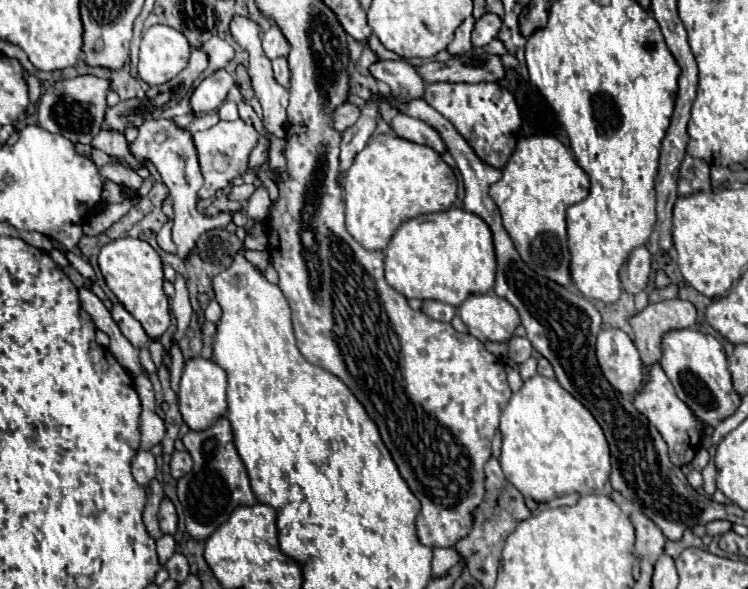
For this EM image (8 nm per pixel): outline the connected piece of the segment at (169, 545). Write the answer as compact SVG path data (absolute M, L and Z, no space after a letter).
M162 536L160 540L156 540L156 552L158 552L158 558L160 558L160 566L164 566L166 560L176 552L174 538L172 536Z

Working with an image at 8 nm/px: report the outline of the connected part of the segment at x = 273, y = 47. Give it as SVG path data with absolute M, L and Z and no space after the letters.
M272 26L268 32L264 32L262 50L264 50L268 60L274 60L274 58L280 58L280 56L288 54L288 42L284 40L278 26Z

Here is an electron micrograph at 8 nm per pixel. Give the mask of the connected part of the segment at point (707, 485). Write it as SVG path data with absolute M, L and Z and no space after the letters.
M712 462L702 470L702 476L704 476L704 492L712 496L716 492L716 468Z

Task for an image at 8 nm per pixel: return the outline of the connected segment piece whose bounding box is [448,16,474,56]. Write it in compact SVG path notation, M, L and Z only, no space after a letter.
M472 16L466 18L466 20L458 26L454 40L448 44L450 56L462 56L462 54L466 54L466 52L472 48L472 44L470 44L470 32L472 32L472 28L474 28L474 18L472 18Z

